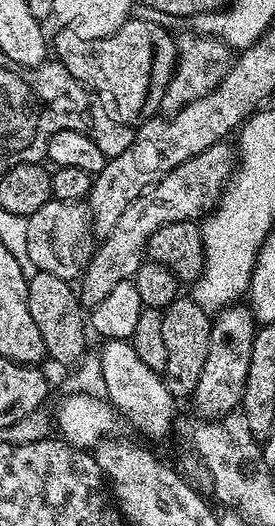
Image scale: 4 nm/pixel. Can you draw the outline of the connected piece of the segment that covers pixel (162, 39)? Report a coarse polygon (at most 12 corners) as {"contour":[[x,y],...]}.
{"contour":[[164,23],[105,38],[62,27],[51,52],[113,103],[117,123],[158,115],[177,66]]}

